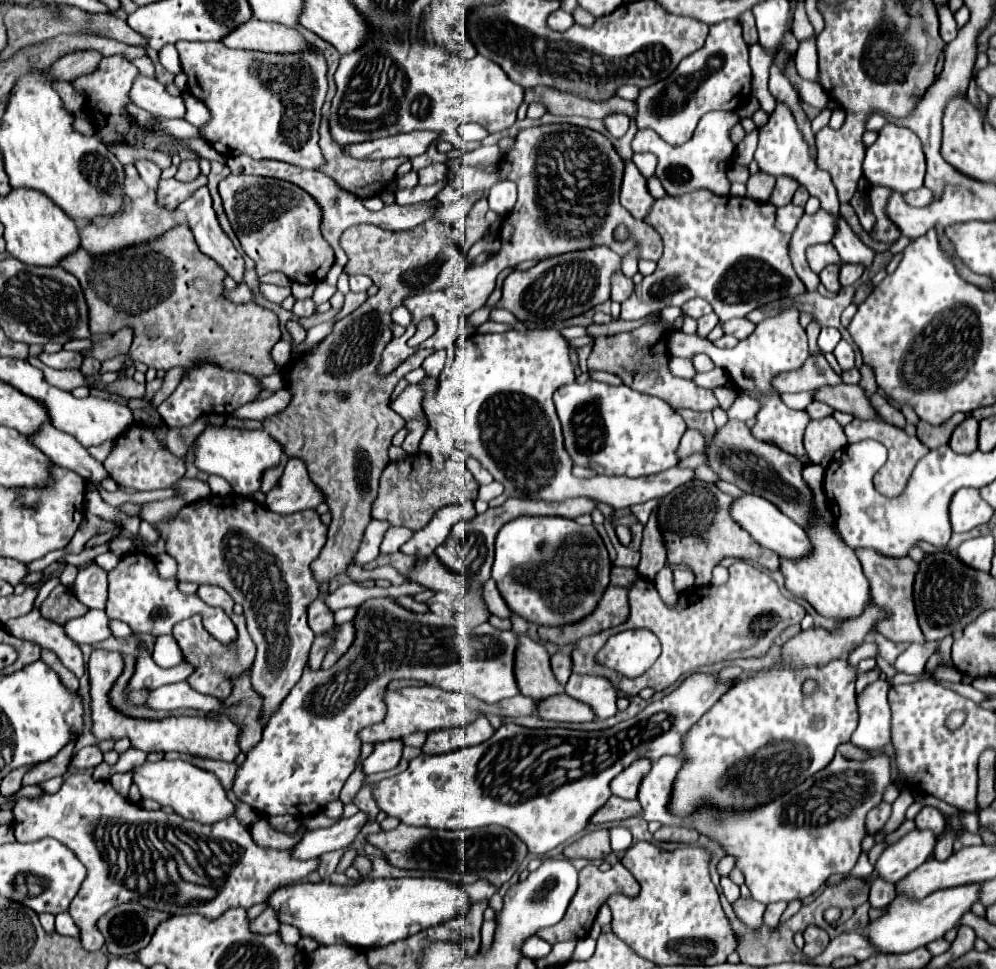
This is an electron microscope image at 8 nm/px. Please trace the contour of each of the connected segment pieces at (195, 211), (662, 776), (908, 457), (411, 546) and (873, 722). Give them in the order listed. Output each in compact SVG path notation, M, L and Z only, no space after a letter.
M199 188L191 198L179 204L177 210L185 214L187 226L191 228L195 242L199 244L199 250L213 258L219 266L223 266L223 270L241 284L245 270L243 258L217 222L215 210L211 208L209 190Z
M663 756L651 764L651 770L647 776L643 776L639 786L639 802L643 806L643 818L647 822L661 822L661 824L677 824L683 822L667 812L669 794L673 780L681 768L679 756Z
M855 418L851 424L845 426L845 436L847 436L849 444L861 442L865 438L871 438L871 440L877 440L877 442L885 444L885 448L889 450L889 460L875 474L873 482L875 482L875 490L881 492L887 498L895 498L895 496L903 494L903 488L907 486L907 480L909 480L909 476L911 476L917 460L921 460L929 452L929 448L925 444L921 444L917 440L917 436L909 436L909 434L905 434L905 430L895 428L895 426L891 426L891 424L883 422L883 420L859 420L859 418Z
M467 500L463 504L455 504L455 506L445 506L439 512L435 512L435 516L431 518L431 522L417 530L411 540L407 540L401 546L403 554L411 554L411 556L431 556L435 552L435 548L439 544L443 544L451 532L451 528L459 522L459 520L473 520L475 518L475 506L473 500Z
M877 680L857 696L859 726L851 736L851 744L869 754L883 752L891 744L891 708L887 702L889 684Z

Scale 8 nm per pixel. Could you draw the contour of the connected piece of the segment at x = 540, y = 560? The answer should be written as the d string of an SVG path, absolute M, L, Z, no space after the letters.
M521 516L499 530L491 576L515 614L545 626L565 626L583 620L597 606L609 584L609 570L611 560L607 548L593 526L581 526L575 520L555 516Z

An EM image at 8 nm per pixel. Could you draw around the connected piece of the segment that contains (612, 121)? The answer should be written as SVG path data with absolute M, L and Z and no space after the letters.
M611 114L611 116L605 118L605 126L607 126L607 130L609 130L611 136L619 138L629 128L629 116L625 116L625 114Z

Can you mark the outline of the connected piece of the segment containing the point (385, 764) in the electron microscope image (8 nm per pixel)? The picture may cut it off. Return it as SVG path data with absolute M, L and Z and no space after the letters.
M401 740L377 742L373 754L363 762L363 772L373 774L373 772L381 772L381 770L391 770L401 760L401 754L403 754Z

